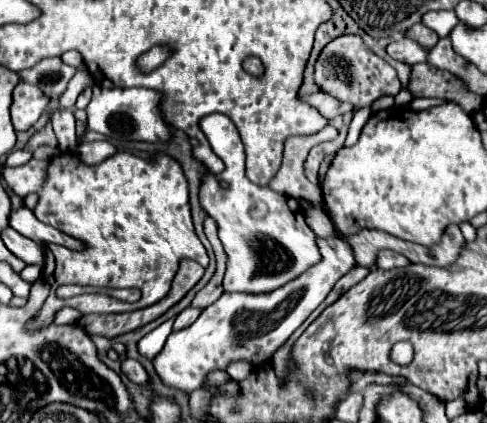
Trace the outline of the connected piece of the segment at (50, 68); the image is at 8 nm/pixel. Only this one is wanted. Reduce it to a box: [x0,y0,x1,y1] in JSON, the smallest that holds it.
[18,57,76,113]

